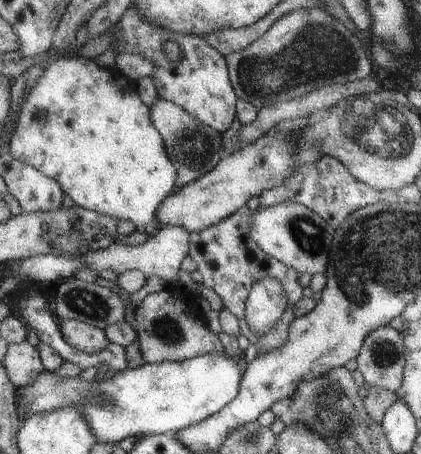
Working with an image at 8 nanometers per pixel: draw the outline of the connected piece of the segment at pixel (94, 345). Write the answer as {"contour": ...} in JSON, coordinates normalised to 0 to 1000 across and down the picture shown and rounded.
{"contour":[[[162,703],[145,711],[143,731],[152,749],[181,771],[204,780],[223,780],[257,762],[259,749],[247,725],[214,718],[195,707]]]}

